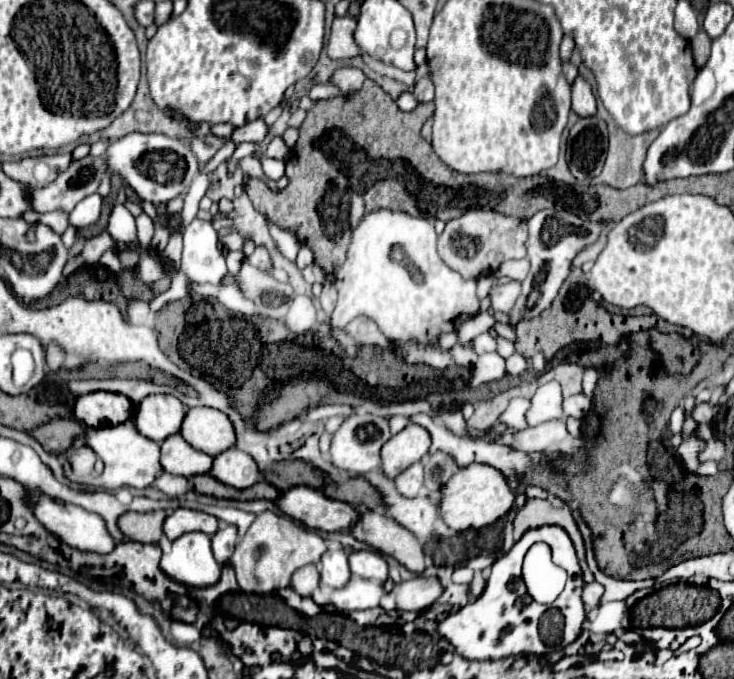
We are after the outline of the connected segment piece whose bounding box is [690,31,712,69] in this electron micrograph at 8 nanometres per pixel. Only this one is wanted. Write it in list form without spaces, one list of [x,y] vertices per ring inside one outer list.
[[[700,31],[700,33],[690,41],[690,45],[692,45],[692,55],[694,55],[696,67],[698,67],[698,69],[704,67],[706,61],[708,61],[708,57],[704,57],[704,53],[710,51],[712,41],[710,41],[710,39],[704,39],[704,31]]]

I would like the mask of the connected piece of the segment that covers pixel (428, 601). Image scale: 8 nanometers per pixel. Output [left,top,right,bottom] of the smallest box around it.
[394,577,442,611]

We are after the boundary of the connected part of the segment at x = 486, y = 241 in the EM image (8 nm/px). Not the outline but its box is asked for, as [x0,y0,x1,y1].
[438,209,528,279]

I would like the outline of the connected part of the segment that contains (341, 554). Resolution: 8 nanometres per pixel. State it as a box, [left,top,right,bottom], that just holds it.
[320,547,350,587]

